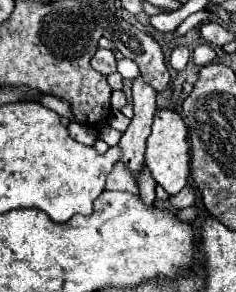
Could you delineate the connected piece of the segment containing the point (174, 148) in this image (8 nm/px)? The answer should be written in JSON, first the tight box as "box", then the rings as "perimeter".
{"box":[146,110,190,194],"perimeter":[[[158,110],[154,116],[152,132],[146,140],[146,166],[152,178],[170,194],[178,194],[190,176],[190,146],[188,146],[188,128],[178,112],[172,110]]]}

